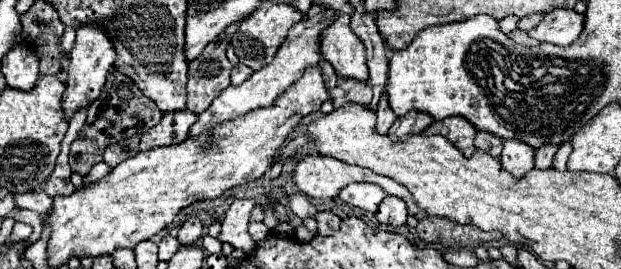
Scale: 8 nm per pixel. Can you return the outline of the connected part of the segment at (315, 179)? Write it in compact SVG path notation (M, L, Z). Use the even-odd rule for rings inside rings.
M308 155L308 157L304 157L304 159L296 165L296 169L294 169L294 183L298 185L298 189L300 189L302 193L306 193L308 197L314 197L314 199L322 199L322 197L332 197L332 199L334 199L336 193L338 193L344 185L354 183L354 181L370 181L370 183L376 183L376 185L380 185L382 189L386 189L388 195L398 195L398 197L402 197L402 199L408 203L408 213L410 213L410 215L416 215L418 219L426 217L426 213L416 207L416 203L412 201L412 195L406 191L406 187L402 187L400 183L396 183L396 181L392 181L392 179L388 179L388 177L378 177L378 175L372 173L370 169L346 165L346 163L338 161L338 159L322 157L322 155Z

